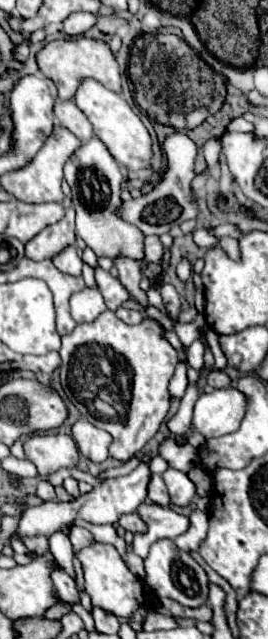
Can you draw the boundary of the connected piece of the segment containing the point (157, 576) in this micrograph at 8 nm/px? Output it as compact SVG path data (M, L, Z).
M159 539L153 543L149 557L145 559L145 583L155 591L159 597L169 597L179 601L185 607L201 607L207 603L207 593L203 593L203 587L199 587L193 595L187 595L183 589L179 589L171 579L171 565L179 559L179 553L171 539Z

